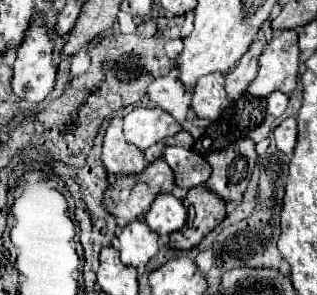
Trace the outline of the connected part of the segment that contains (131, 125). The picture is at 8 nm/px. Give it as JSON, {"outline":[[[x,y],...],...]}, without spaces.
{"outline":[[[134,108],[124,116],[126,142],[142,152],[176,132],[180,132],[180,124],[160,108]]]}

